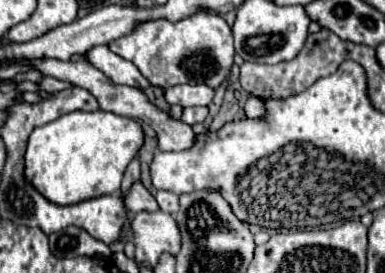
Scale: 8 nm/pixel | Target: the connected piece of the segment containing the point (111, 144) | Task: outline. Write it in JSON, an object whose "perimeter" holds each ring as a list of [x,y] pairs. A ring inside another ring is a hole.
{"perimeter":[[[73,111],[33,129],[25,153],[25,177],[33,187],[57,205],[73,205],[85,199],[113,195],[121,187],[127,165],[139,155],[145,137],[135,119],[115,113]]]}

